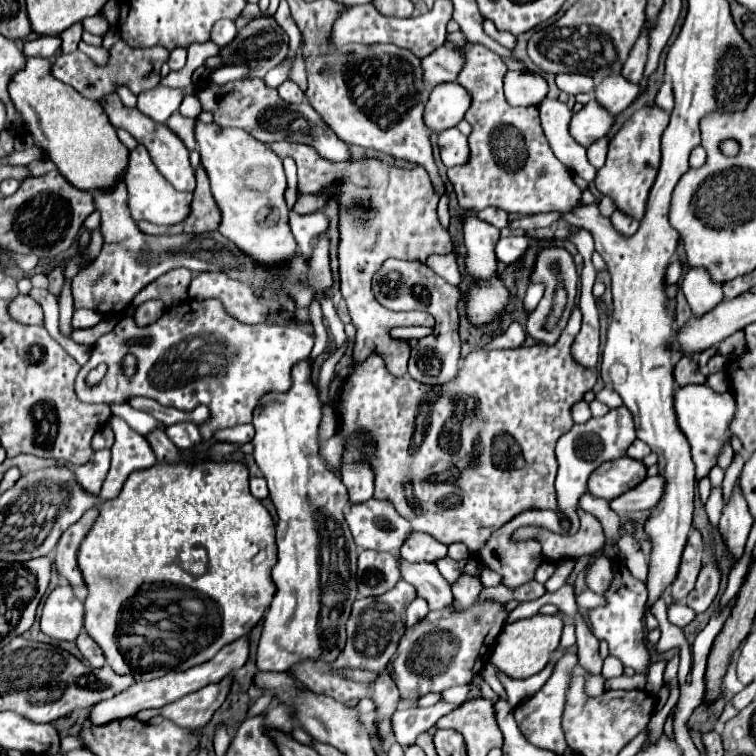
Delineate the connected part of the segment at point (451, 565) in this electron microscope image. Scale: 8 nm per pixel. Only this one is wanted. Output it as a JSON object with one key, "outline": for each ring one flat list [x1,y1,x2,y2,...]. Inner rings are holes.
{"outline":[[450,557,438,559,438,561,436,561,436,567,438,567,438,571,442,573,442,577,444,577,446,581,454,581,454,579,458,579,458,575,460,575,458,563,456,563,454,559,450,559]]}

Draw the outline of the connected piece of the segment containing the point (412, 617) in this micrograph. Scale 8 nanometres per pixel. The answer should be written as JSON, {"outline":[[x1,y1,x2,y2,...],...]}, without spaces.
{"outline":[[416,597,416,599,408,605,408,609,406,609,406,625,408,625,408,627,410,627,410,625,416,625,418,621,422,621,422,617,426,617,426,613,428,613,426,601,420,599,420,597]]}

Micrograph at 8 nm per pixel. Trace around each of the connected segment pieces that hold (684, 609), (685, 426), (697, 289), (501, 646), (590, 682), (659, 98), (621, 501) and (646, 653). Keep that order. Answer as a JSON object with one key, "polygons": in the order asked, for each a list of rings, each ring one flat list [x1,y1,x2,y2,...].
{"polygons":[[[670,603,668,605,668,621,676,627,686,627,694,619,694,611,684,603]],[[684,385,676,387,674,393,674,409,678,415,678,425,682,427,682,433,686,435,690,447,692,447,692,459,696,463,696,481,702,481,708,477,712,467,716,467,720,449,730,443,730,423,736,413,736,405,732,399,732,393,716,393,708,385]],[[704,267,692,269,692,273,684,275,686,279,686,301,696,317,710,313,716,305,724,301,722,281,714,281]],[[538,613,528,619,506,623,502,633,496,637,496,643,494,643,494,649,490,651,488,661,510,679,528,679,540,673,548,665,552,651,558,647,560,633,562,633,562,619,558,615]],[[602,674,590,676,585,680,585,691,587,695,590,697,596,697,601,695,604,691,604,684,606,679,602,676]],[[666,79,666,81,664,81,664,85,660,87,658,95,656,95,656,105,658,105,660,109,664,109,664,111,668,111,668,113,670,113,674,104,674,97,672,97,672,85,670,85,670,81]],[[662,475,646,477,646,481,642,481,642,485,636,485,622,497,610,501,610,507,620,515,630,513,630,511,640,511,640,509,652,509,662,499,664,487,666,487,666,479]],[[614,561,614,581,612,581,610,589,604,593,604,597,608,599,608,603,604,607,592,609,588,613,594,635,598,639,608,641,610,655,618,657,624,665,632,665,632,669,636,673,646,675,650,669,650,659,652,659,652,653,646,645,646,629,644,629,644,621,642,621,644,605,648,599,646,587,628,573,628,569,624,567,622,561]]]}

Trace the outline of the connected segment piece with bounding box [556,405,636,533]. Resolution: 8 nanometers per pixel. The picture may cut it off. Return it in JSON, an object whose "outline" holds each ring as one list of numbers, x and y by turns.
{"outline":[[626,405,610,409,604,417,590,419,586,423,574,423,574,427,558,439,556,457,558,457,560,469,558,469,558,477,556,477,556,493,558,493,560,509,572,521,570,533,576,533,578,527,580,527,580,519,578,519,576,511,578,511,580,497,588,491,588,477,590,477,590,473,598,465,602,465,604,461,612,461,612,459,618,459,618,457,626,455,626,449,632,445,634,439,636,439,634,417,626,409]]}

